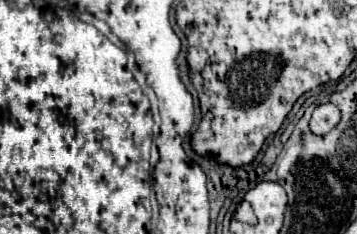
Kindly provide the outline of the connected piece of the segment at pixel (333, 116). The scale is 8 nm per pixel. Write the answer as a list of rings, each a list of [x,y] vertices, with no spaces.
[[[326,103],[326,105],[318,105],[312,113],[312,119],[310,119],[310,129],[316,133],[316,135],[326,135],[330,129],[334,129],[340,121],[340,113],[338,113],[338,107],[332,105],[332,103]]]

